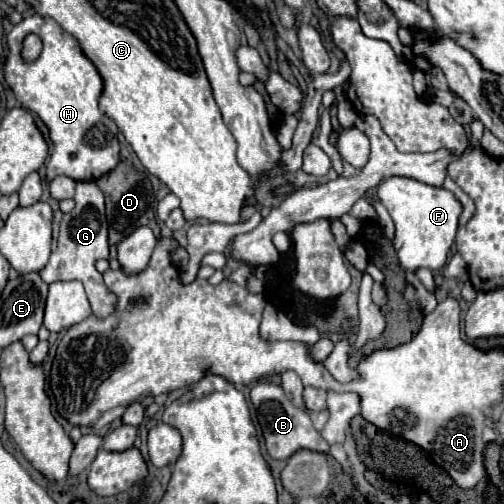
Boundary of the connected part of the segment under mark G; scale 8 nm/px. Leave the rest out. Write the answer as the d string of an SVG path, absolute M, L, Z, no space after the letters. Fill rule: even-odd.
M77 181L75 191L75 209L65 213L59 229L57 251L51 253L49 263L39 271L45 283L53 281L71 281L77 279L85 285L85 293L91 303L91 311L97 317L107 317L115 307L115 295L111 295L101 279L101 273L95 269L97 259L107 259L109 241L107 241L107 217L105 217L105 197L95 181Z

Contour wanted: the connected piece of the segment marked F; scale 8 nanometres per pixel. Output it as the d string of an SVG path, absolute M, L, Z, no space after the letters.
M389 177L381 181L377 187L377 197L387 207L395 223L393 247L397 251L399 265L405 271L415 271L417 267L427 267L431 271L441 269L447 263L447 255L459 229L463 205L457 201L457 197L443 187L425 185L409 177Z

